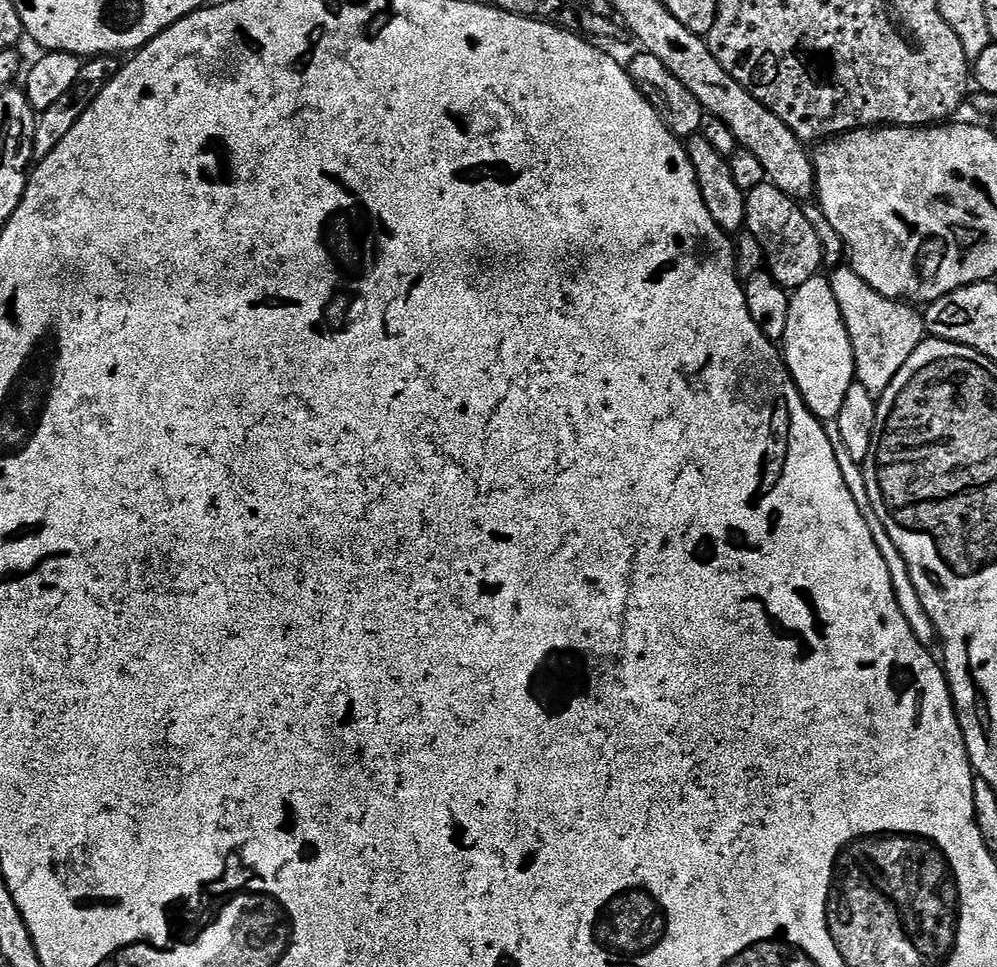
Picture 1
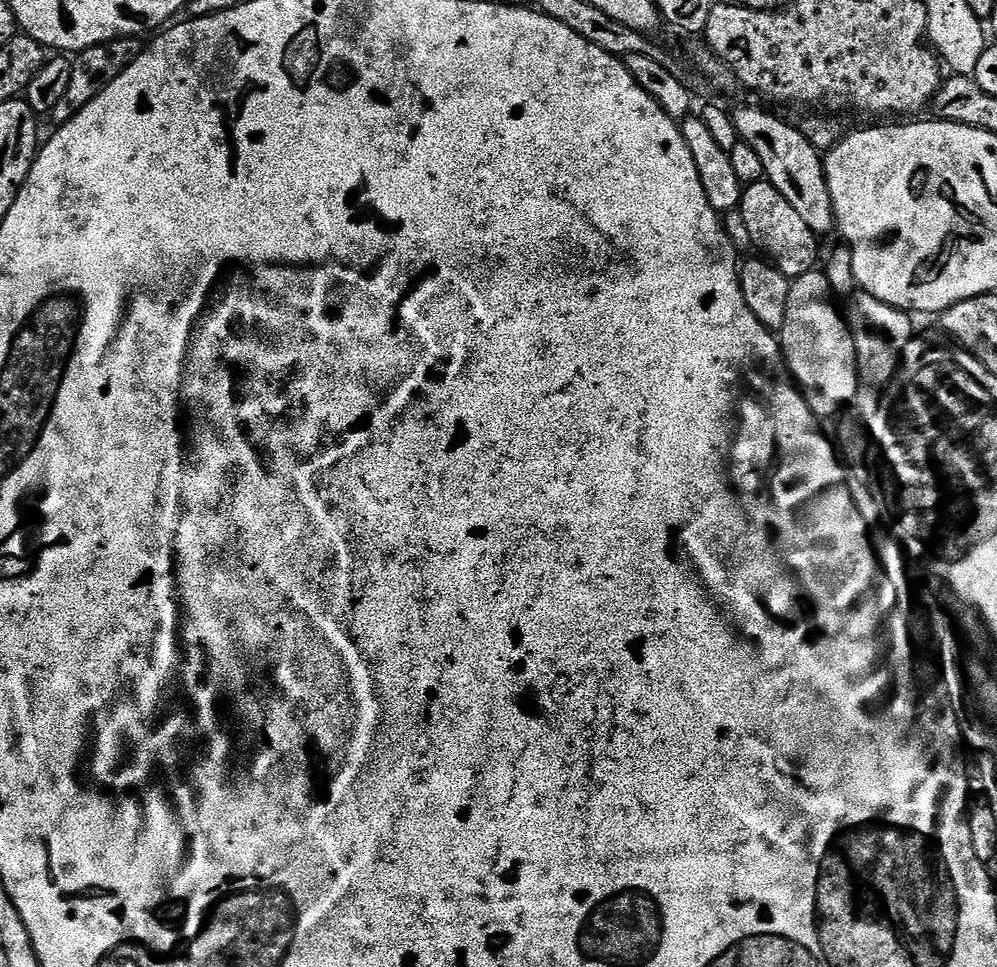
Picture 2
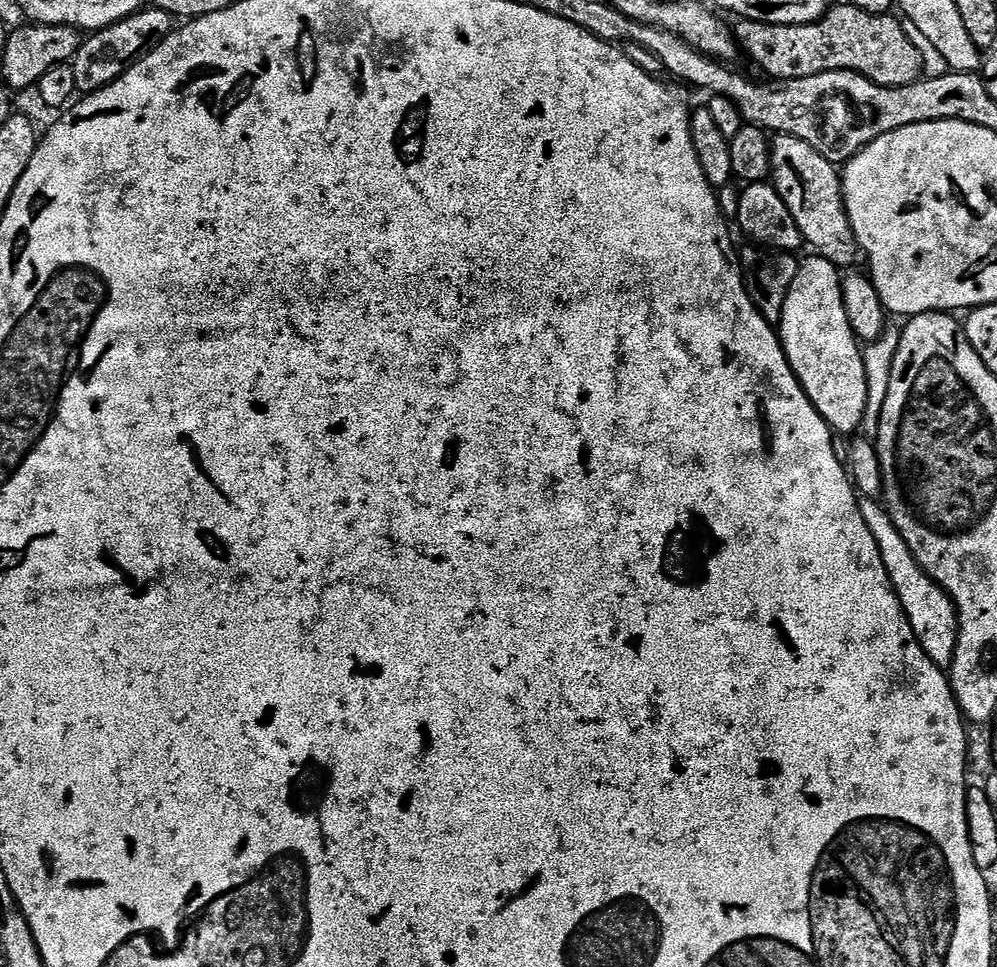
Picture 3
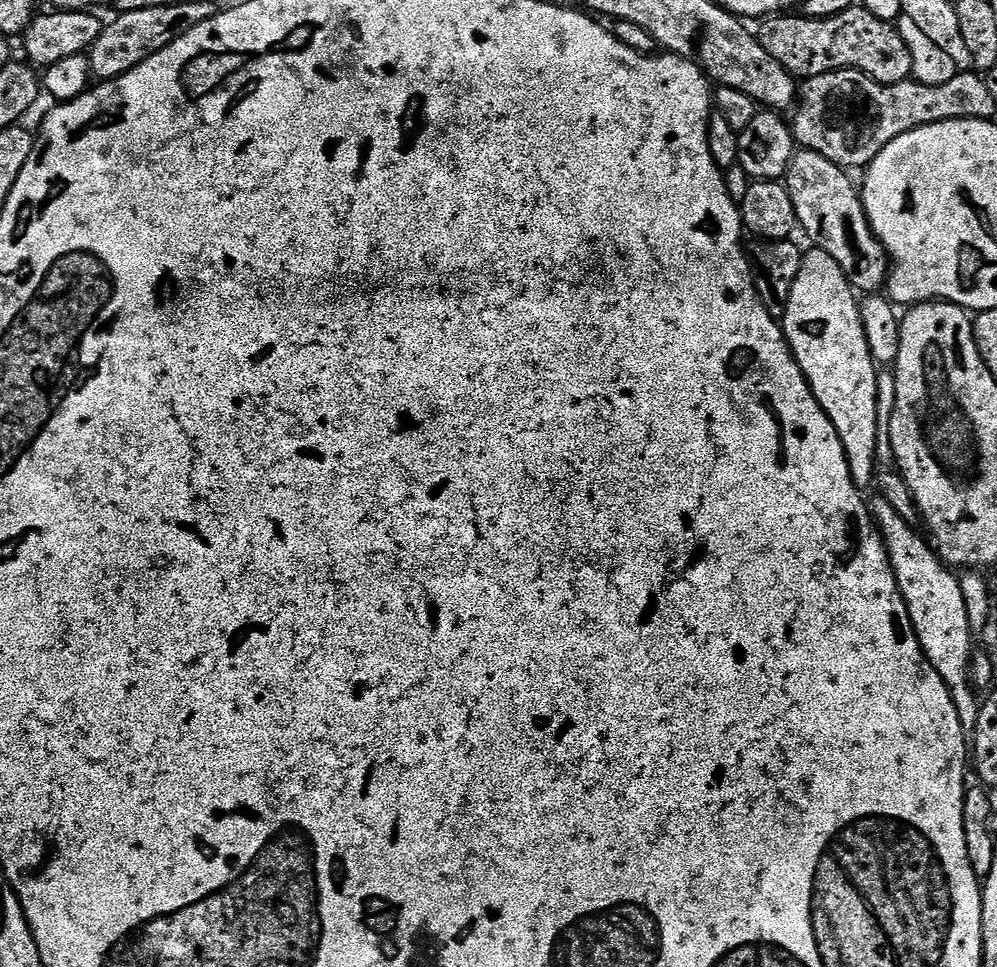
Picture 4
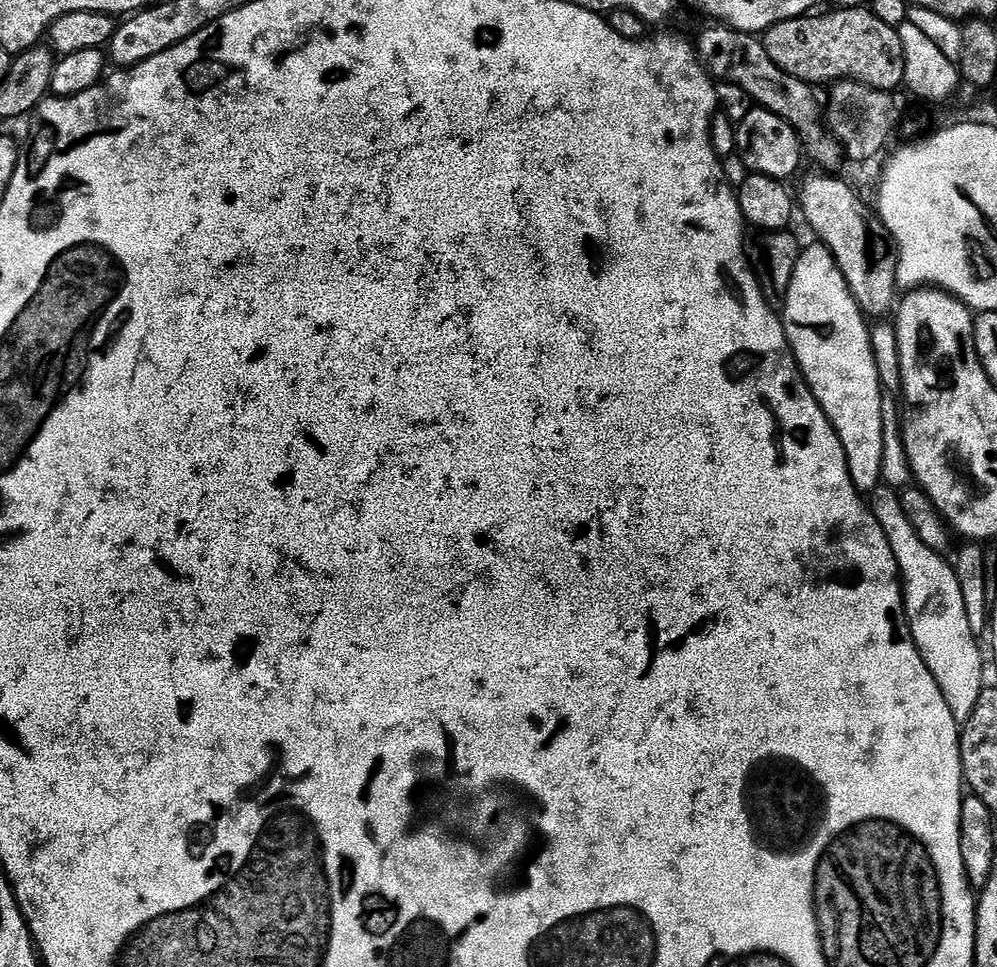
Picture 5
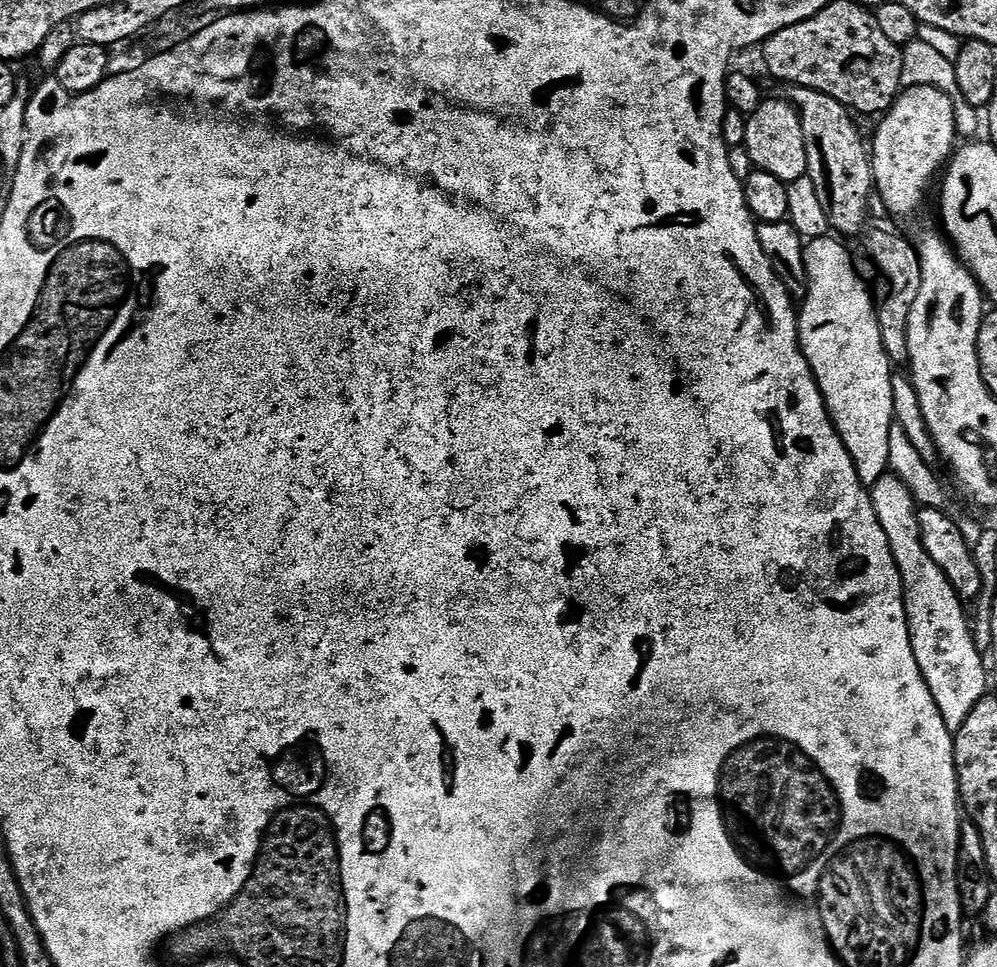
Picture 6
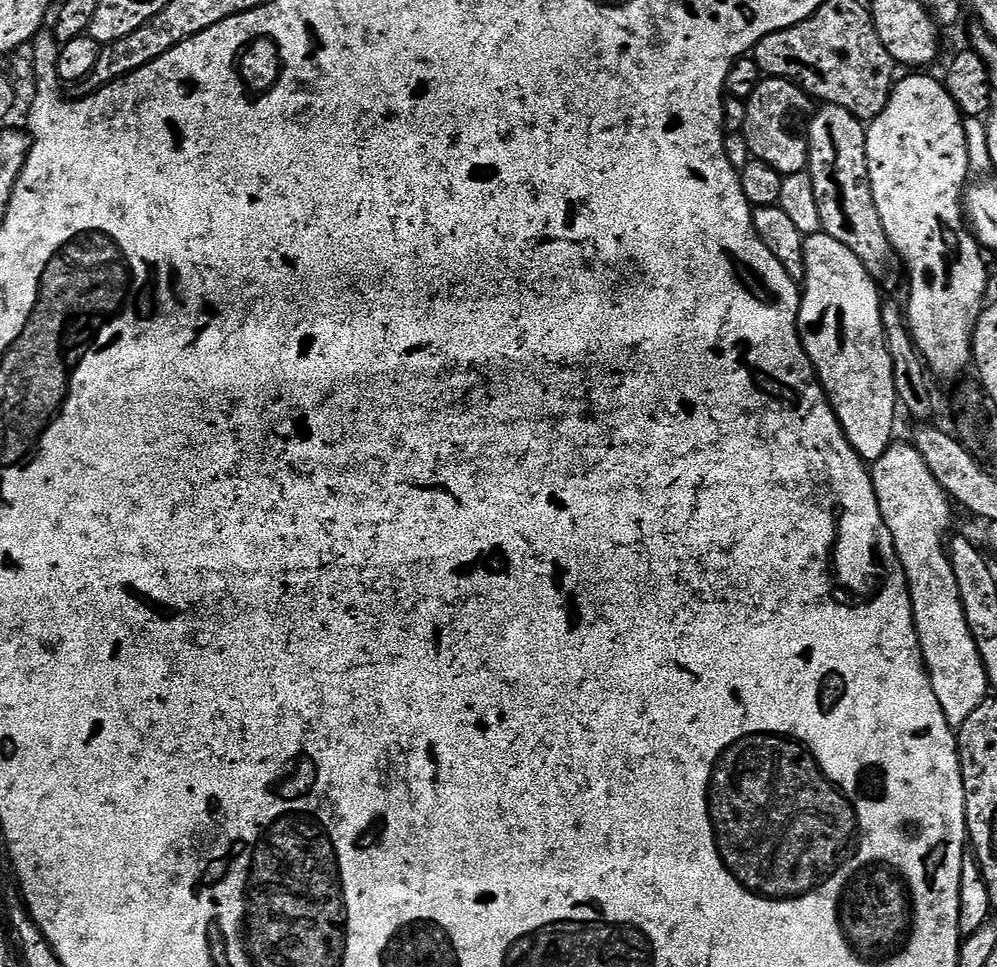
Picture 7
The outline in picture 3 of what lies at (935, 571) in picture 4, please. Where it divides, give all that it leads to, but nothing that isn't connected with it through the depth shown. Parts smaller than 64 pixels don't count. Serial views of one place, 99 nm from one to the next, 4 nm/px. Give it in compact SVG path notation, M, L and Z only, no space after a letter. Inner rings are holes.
M861 499L860 509L862 516L866 518L866 524L870 526L870 534L874 534L874 542L878 542L878 550L882 554L882 562L888 571L892 589L898 594L902 610L922 650L926 650L929 658L940 668L951 669L960 629L960 617L956 614L956 603L922 570L910 546L902 538L898 526L888 517L887 507L879 499Z

